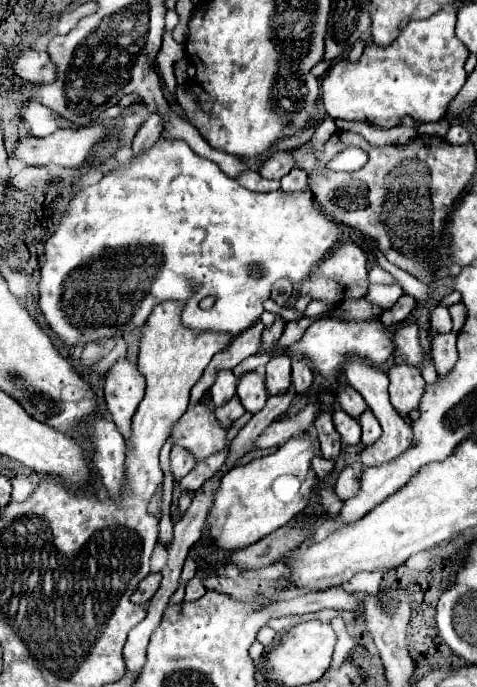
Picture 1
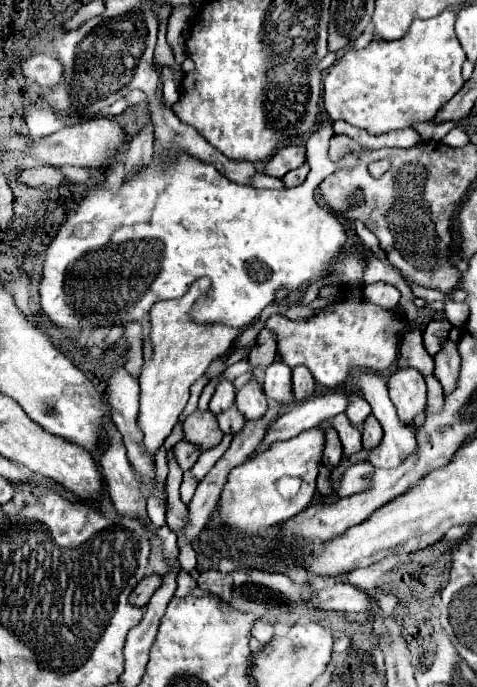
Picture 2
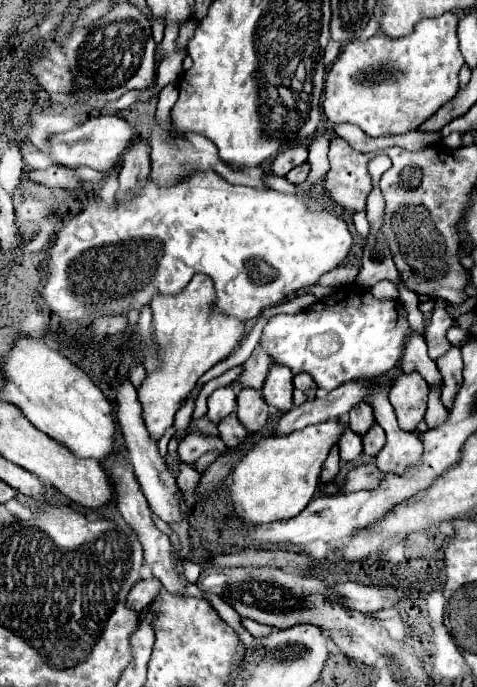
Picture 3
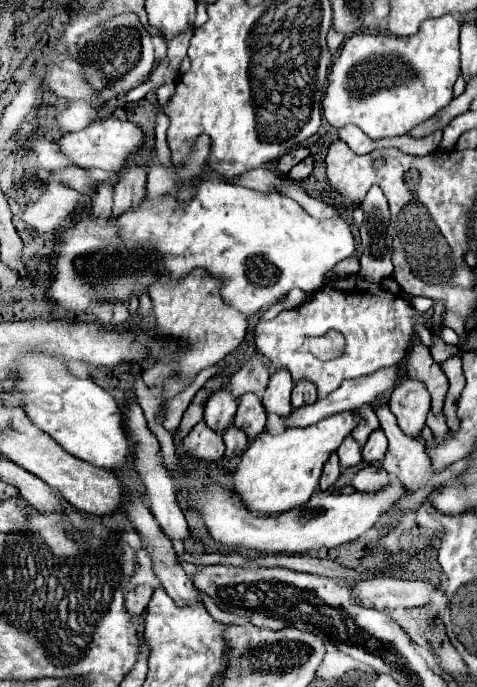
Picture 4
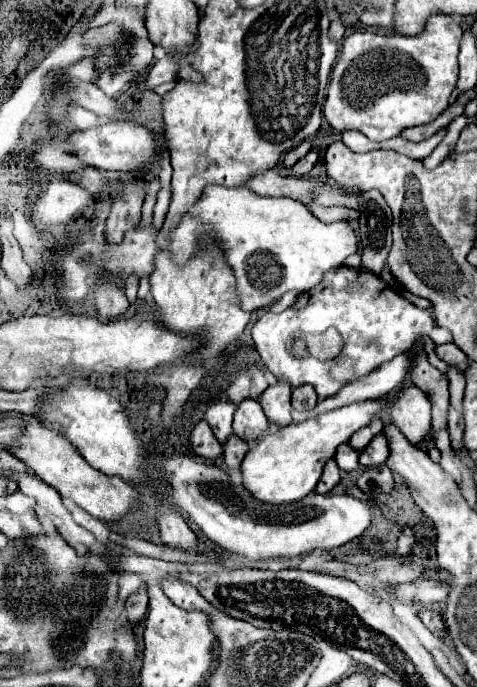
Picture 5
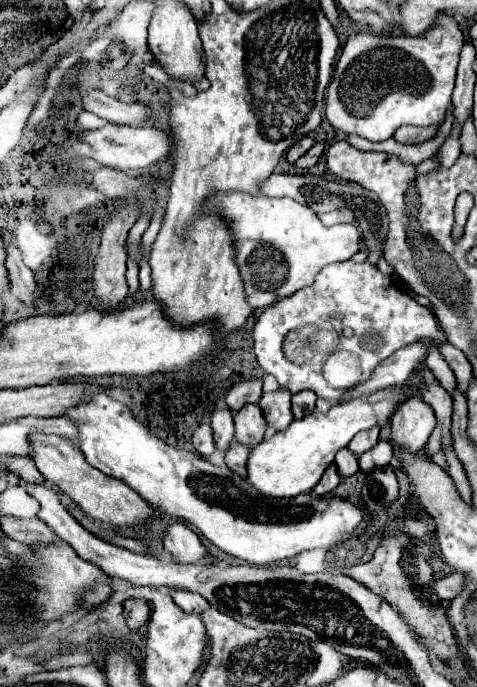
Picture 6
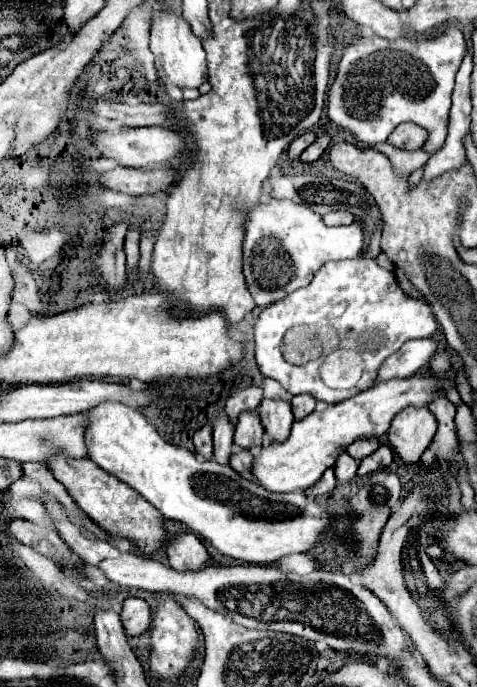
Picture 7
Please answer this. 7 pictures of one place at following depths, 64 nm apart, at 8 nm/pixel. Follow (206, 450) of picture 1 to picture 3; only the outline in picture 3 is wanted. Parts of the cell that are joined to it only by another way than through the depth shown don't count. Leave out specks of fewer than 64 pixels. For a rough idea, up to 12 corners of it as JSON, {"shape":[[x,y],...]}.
{"shape":[[206,416],[192,418],[190,432],[218,436],[216,424]]}

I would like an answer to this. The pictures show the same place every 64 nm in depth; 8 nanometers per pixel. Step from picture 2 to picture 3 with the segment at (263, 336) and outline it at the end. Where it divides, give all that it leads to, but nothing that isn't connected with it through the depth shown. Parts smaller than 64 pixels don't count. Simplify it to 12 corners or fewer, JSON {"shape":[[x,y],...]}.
{"shape":[[262,344],[244,362],[238,380],[244,388],[262,390],[272,358]]}

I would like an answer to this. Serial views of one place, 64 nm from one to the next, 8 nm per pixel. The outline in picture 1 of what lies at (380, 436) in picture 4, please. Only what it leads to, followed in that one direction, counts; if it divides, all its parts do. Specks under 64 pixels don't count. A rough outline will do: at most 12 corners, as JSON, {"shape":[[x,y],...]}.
{"shape":[[366,408],[358,422],[362,426],[362,444],[376,442],[382,430],[372,414]]}

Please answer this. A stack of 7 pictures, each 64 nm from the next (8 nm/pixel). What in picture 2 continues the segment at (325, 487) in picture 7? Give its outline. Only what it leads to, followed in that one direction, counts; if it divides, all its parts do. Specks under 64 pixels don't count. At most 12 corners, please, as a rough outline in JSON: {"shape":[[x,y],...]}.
{"shape":[[320,424],[326,436],[322,462],[334,468],[342,458],[338,432],[330,424]]}

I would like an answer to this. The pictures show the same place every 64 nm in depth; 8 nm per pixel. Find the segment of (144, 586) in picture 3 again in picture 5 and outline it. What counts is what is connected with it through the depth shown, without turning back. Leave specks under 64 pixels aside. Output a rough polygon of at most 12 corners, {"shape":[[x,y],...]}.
{"shape":[[146,584],[126,600],[128,620],[136,624],[146,616]]}

